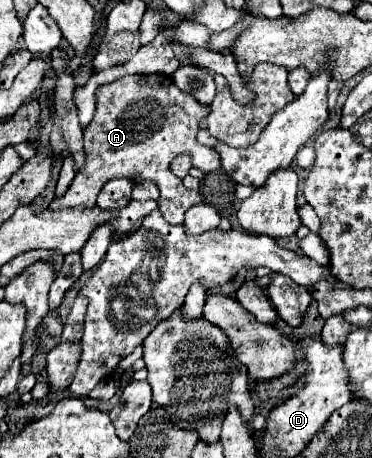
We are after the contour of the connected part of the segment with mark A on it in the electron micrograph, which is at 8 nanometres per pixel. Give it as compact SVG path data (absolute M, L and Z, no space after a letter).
M126 75L110 85L104 85L96 93L96 113L94 121L88 125L84 131L84 151L86 151L86 163L74 177L70 189L54 199L50 203L52 209L64 209L64 207L92 207L96 205L96 197L102 189L102 185L114 177L128 177L132 181L144 181L144 179L154 179L156 185L160 187L160 199L158 199L158 211L162 211L162 217L172 223L172 225L182 225L184 213L202 201L198 191L186 189L182 185L182 179L178 179L170 171L170 161L182 153L192 155L192 163L196 169L202 171L214 171L220 167L220 155L212 147L198 145L196 133L200 129L200 121L206 119L208 107L202 107L192 93L180 91L170 77L166 75Z

